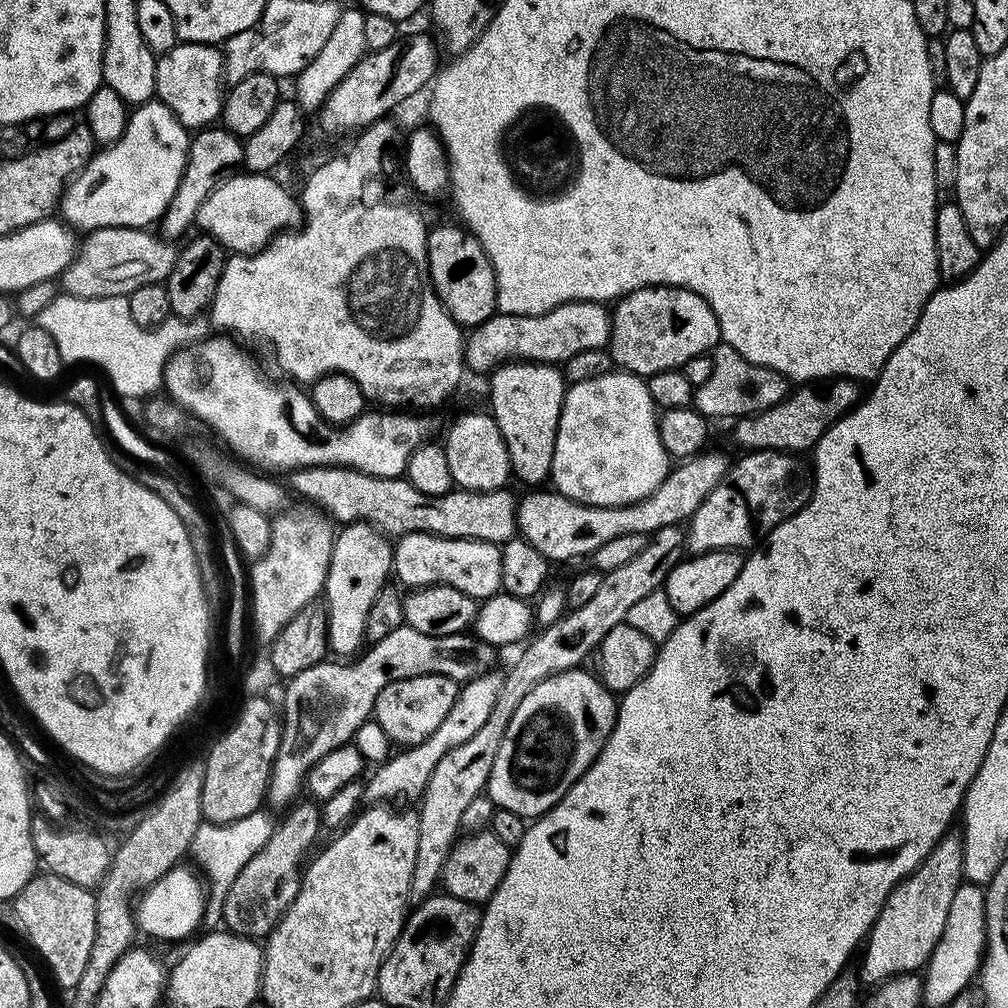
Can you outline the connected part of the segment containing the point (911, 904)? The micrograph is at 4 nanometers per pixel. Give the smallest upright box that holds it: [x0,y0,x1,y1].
[858,835,964,986]

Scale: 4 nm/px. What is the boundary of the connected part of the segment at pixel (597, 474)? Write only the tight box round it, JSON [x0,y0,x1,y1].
[550,370,670,506]

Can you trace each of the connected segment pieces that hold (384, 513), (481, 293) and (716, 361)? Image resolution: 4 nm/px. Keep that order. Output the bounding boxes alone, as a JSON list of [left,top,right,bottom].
[[290,468,517,545],[428,224,496,328],[694,343,790,418]]

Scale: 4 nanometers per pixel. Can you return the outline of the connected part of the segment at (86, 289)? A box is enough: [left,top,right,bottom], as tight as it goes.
[58,227,178,300]

